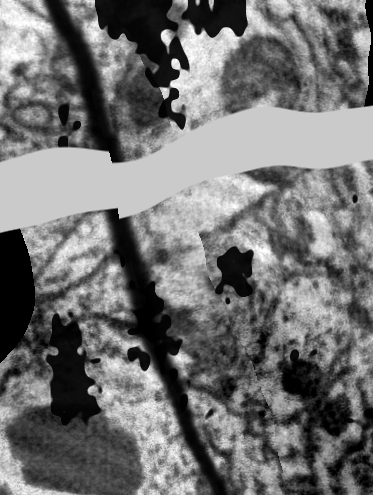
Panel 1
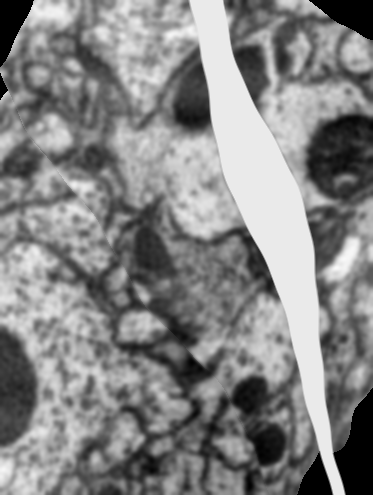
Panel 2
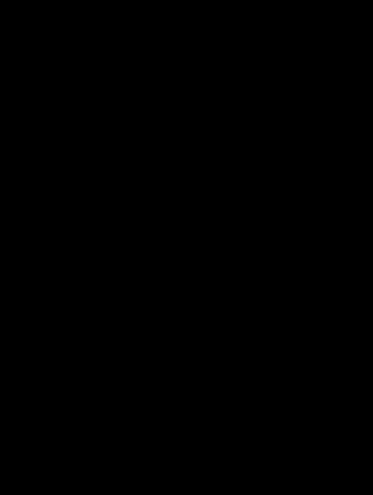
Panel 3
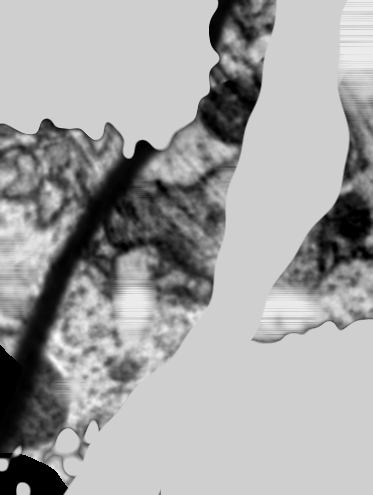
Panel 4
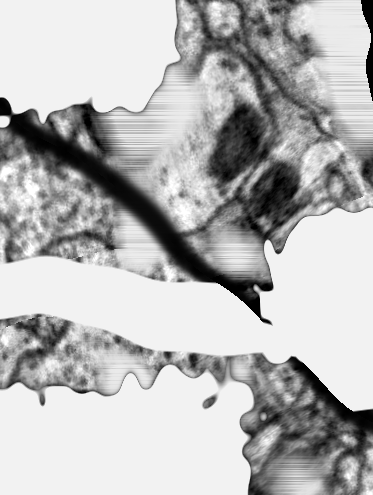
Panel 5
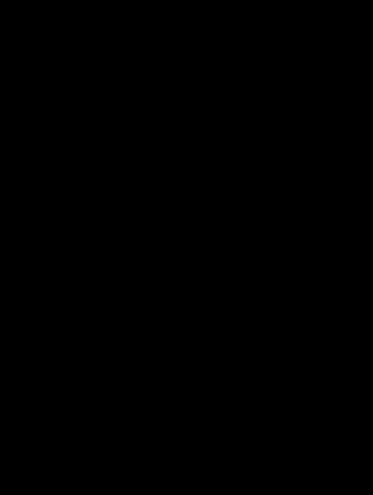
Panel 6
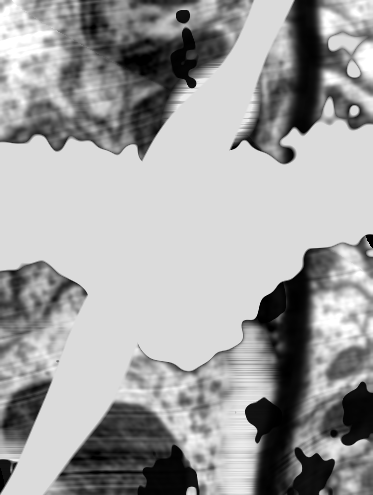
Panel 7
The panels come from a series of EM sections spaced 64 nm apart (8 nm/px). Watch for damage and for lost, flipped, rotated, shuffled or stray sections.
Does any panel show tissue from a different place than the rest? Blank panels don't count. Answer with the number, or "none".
none

